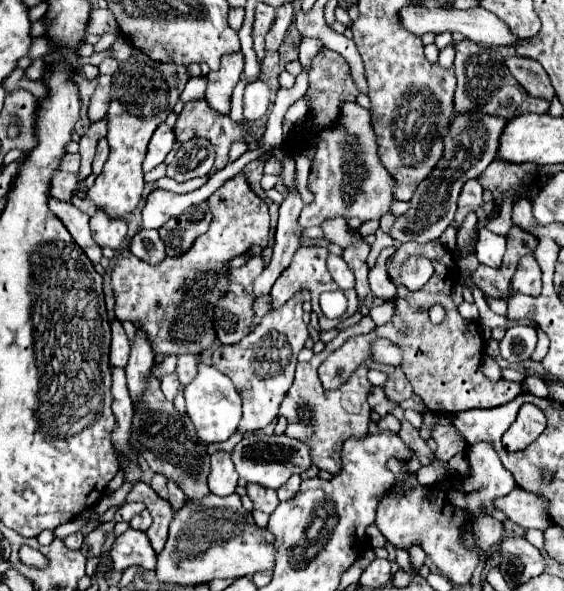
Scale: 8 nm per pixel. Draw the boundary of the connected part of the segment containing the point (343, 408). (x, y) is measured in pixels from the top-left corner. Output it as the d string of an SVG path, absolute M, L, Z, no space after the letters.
M366 315L366 317L362 317L362 321L358 325L340 331L338 337L334 341L330 341L326 345L326 349L322 353L314 355L308 363L298 363L296 379L294 379L292 387L288 389L288 393L286 393L286 397L284 397L282 405L280 405L280 415L284 415L286 421L288 421L286 435L306 443L308 449L310 449L312 463L318 469L324 469L324 471L328 471L332 475L340 471L340 447L342 447L342 443L348 437L352 437L352 435L364 437L368 433L368 421L370 421L370 411L372 409L370 409L366 397L368 397L368 391L372 389L372 383L366 377L368 369L366 367L358 367L356 373L352 375L352 379L346 381L340 389L326 391L320 385L318 367L328 359L328 355L334 349L342 347L348 337L354 337L354 335L360 335L360 333L370 333L374 327L376 325L374 325L372 317Z

